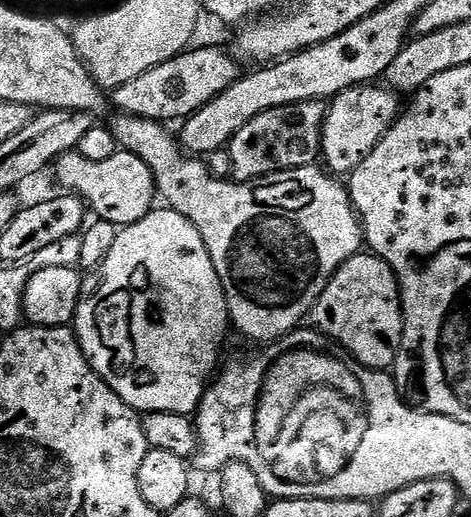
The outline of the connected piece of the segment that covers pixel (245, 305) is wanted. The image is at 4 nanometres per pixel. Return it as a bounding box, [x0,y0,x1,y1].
[110,115,362,343]

